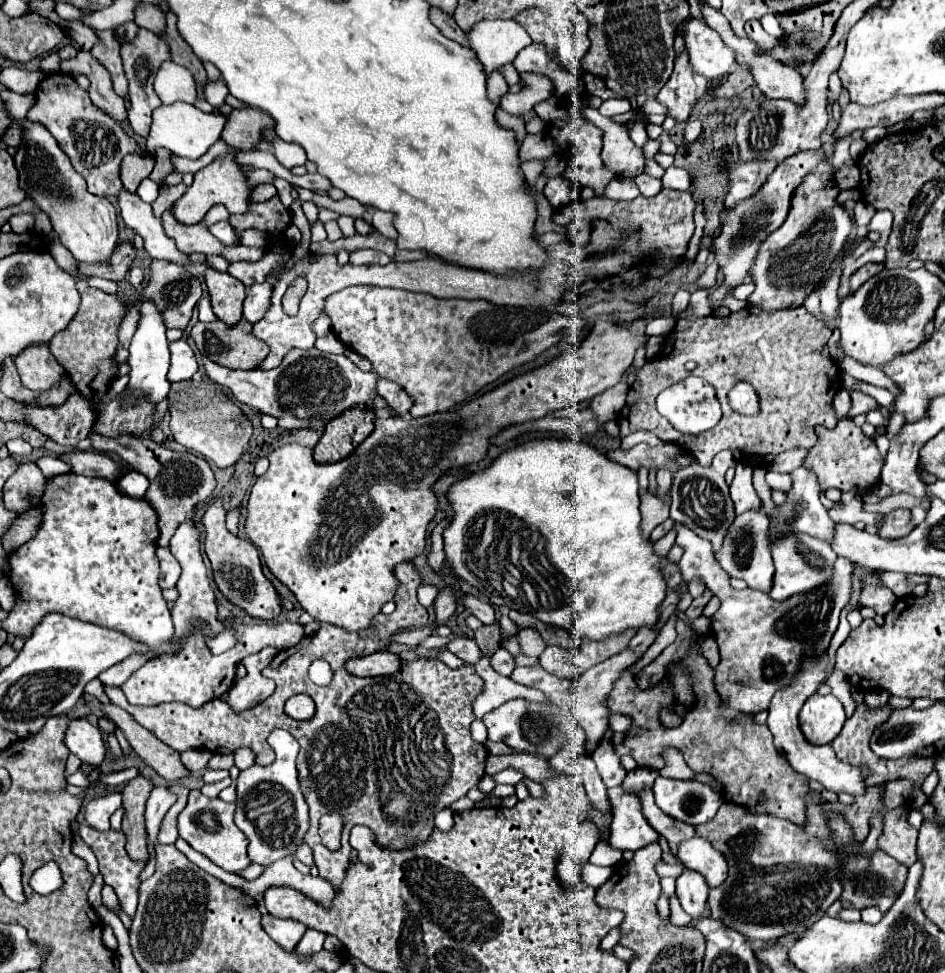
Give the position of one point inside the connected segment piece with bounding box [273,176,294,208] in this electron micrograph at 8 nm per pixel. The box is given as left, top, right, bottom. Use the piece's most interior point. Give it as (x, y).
(284, 188)

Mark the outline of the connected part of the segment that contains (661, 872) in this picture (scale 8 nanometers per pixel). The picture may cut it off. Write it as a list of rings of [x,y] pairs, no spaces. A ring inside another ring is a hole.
[[[661,860],[656,866],[656,871],[661,878],[677,877],[677,875],[683,871],[683,865],[681,865],[681,863],[671,865]]]

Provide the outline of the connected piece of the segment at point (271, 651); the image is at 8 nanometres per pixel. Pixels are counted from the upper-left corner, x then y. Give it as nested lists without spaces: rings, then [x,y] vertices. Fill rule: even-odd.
[[[265,647],[259,653],[243,659],[247,675],[233,683],[227,699],[227,703],[235,711],[245,711],[274,692],[274,681],[261,675],[261,669],[267,667],[275,655],[277,655],[275,647]]]

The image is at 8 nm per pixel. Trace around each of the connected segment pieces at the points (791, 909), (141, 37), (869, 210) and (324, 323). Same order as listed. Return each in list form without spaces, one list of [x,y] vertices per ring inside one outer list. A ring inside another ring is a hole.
[[[869,787],[865,795],[855,797],[851,807],[845,807],[839,801],[821,801],[821,795],[813,791],[807,797],[807,827],[797,827],[791,821],[775,819],[771,815],[751,815],[741,805],[723,801],[709,823],[695,827],[697,837],[707,839],[729,863],[727,881],[709,891],[711,917],[749,939],[761,941],[781,939],[799,931],[799,927],[817,923],[843,891],[839,883],[841,855],[831,845],[823,809],[827,805],[827,809],[843,811],[855,829],[855,839],[863,841],[869,833],[869,819],[877,811],[885,811],[881,791],[883,787]]]
[[[139,29],[135,39],[131,43],[123,43],[121,45],[121,57],[123,57],[123,65],[125,65],[125,73],[129,79],[129,95],[131,95],[131,109],[129,109],[129,123],[135,129],[135,133],[147,137],[149,133],[149,125],[151,125],[151,113],[153,109],[157,109],[161,105],[157,93],[153,91],[153,77],[157,73],[157,69],[161,67],[161,63],[167,59],[171,59],[171,51],[167,47],[167,41],[157,37],[155,33],[147,31],[147,29]]]
[[[857,201],[857,205],[855,205],[855,223],[859,227],[865,227],[871,221],[871,215],[875,215],[875,209],[865,201]]]
[[[321,315],[315,323],[313,323],[313,331],[317,333],[317,337],[325,337],[331,333],[331,321],[327,315]]]

